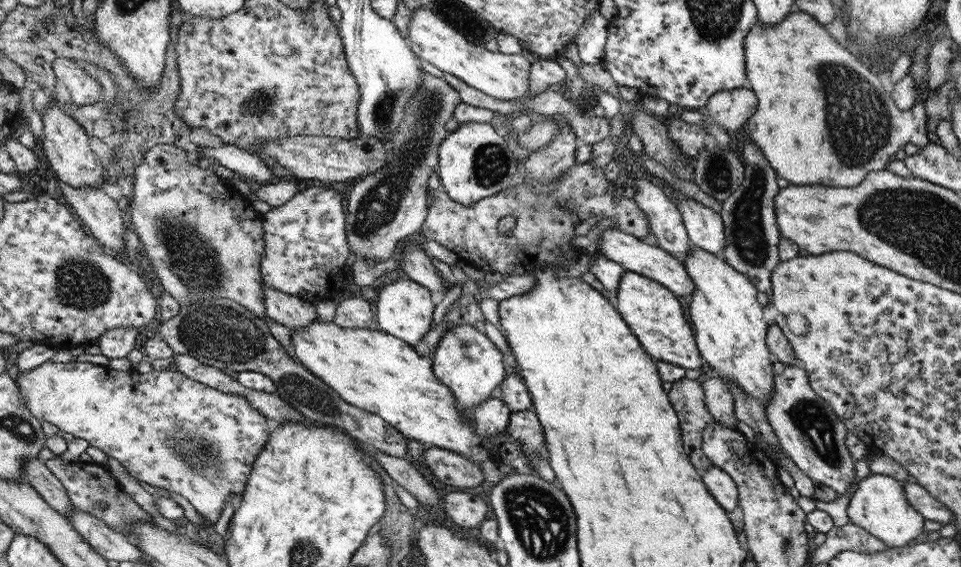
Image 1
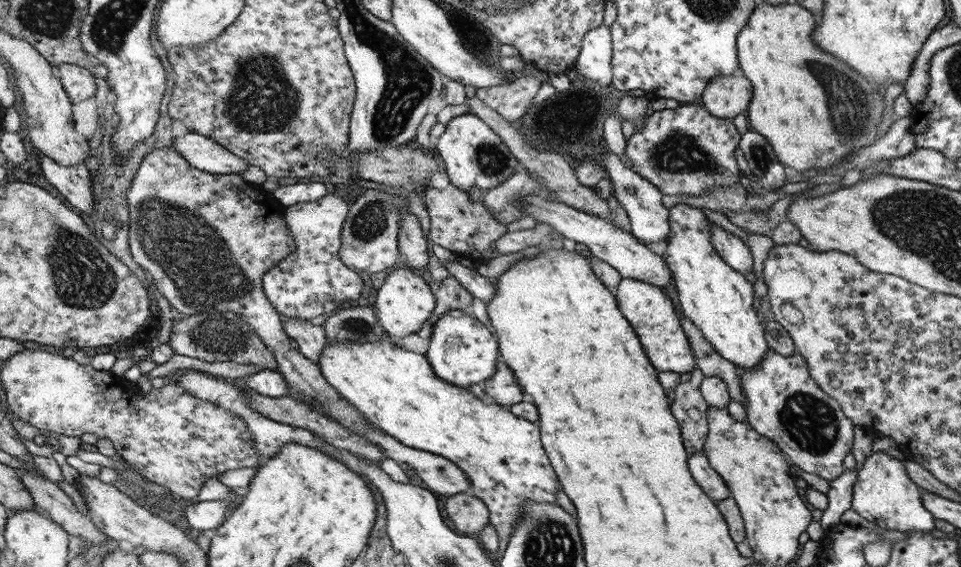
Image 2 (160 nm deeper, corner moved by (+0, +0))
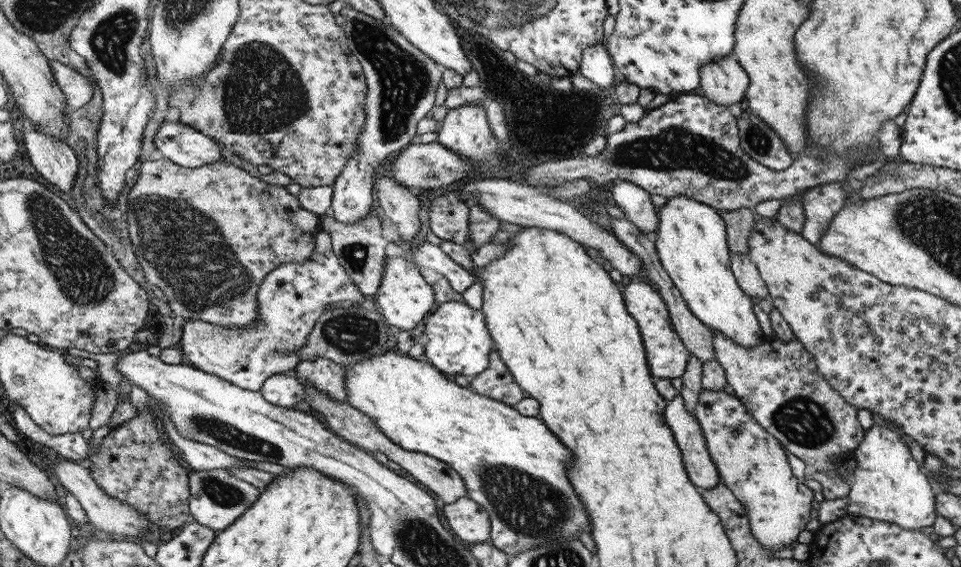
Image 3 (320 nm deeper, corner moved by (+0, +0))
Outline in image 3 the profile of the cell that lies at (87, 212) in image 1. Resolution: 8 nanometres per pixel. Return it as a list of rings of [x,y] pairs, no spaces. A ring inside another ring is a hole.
[[[26,122],[23,130],[24,148],[28,151],[27,153],[30,155],[32,165],[34,165],[38,174],[51,184],[54,184],[54,186],[58,186],[60,190],[70,192],[70,184],[74,182],[76,172],[78,172],[78,158],[70,146],[67,143],[62,142],[60,138],[54,138],[54,136],[46,136],[46,134],[42,134],[40,129],[37,129],[31,123]]]

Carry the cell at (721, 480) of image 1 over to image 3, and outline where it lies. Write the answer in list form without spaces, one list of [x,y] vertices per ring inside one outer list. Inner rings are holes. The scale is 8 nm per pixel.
[[[680,392],[669,402],[666,420],[673,429],[678,448],[682,448],[682,456],[686,456],[689,479],[704,489],[718,486],[721,478],[717,466],[712,462],[699,422],[686,410]]]

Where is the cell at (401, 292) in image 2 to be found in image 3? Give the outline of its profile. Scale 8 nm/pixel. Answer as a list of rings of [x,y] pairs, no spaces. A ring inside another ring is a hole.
[[[399,253],[396,257],[386,259],[385,263],[385,278],[382,280],[381,288],[376,295],[376,304],[380,308],[379,312],[384,316],[388,327],[396,326],[400,330],[412,330],[432,310],[434,292],[426,284],[424,276],[420,274],[419,267],[414,261],[404,259],[404,256]]]

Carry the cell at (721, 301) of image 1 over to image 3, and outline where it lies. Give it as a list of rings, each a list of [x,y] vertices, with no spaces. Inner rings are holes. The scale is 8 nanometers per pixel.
[[[674,196],[658,210],[658,218],[655,241],[658,260],[694,316],[743,347],[764,341],[764,333],[752,311],[755,299],[738,286],[730,268],[727,228],[718,211],[702,201]]]

